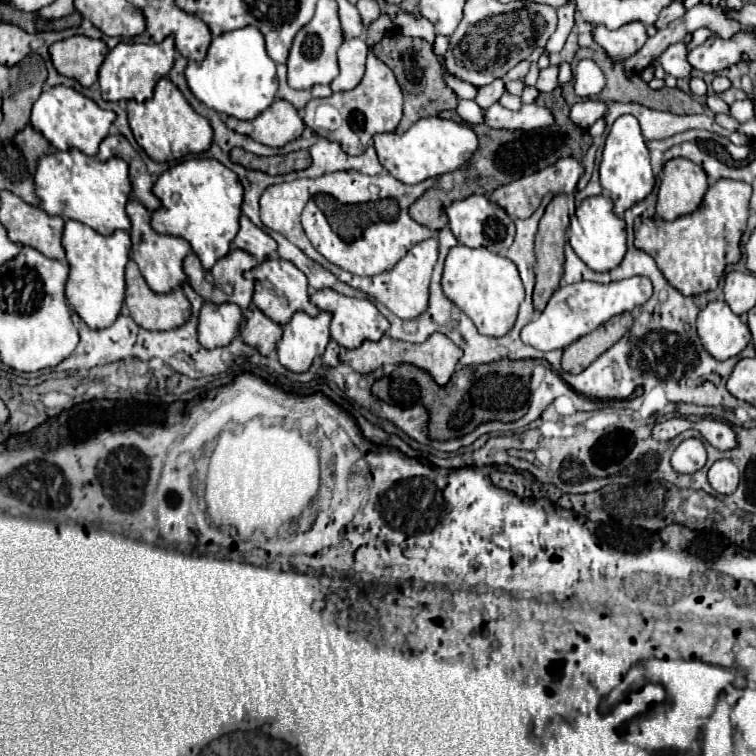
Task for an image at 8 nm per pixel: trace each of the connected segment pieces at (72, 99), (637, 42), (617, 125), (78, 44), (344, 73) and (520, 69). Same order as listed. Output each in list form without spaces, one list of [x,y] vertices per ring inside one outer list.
[[[61,84],[43,90],[43,94],[37,98],[31,112],[31,126],[39,130],[57,150],[67,150],[73,146],[87,156],[95,156],[101,140],[109,134],[109,126],[115,118],[115,112],[99,108],[91,98]]]
[[[629,22],[621,26],[619,30],[607,30],[605,26],[595,26],[595,40],[597,44],[611,56],[611,58],[627,58],[633,52],[637,52],[647,36],[645,24],[641,22]]]
[[[619,116],[613,122],[613,126],[607,134],[605,148],[603,148],[599,176],[601,176],[601,186],[611,196],[611,200],[615,204],[615,212],[619,216],[623,216],[623,212],[627,208],[641,202],[653,190],[655,174],[651,170],[649,150],[645,146],[645,140],[641,136],[641,128],[639,128],[635,116]]]
[[[71,36],[51,44],[49,54],[59,74],[75,78],[81,86],[91,86],[99,78],[99,68],[109,52],[103,40]]]
[[[361,38],[345,40],[339,48],[339,76],[331,82],[333,92],[341,90],[353,90],[359,82],[361,76],[365,74],[365,56],[367,56],[367,46]]]
[[[523,60],[521,64],[517,64],[515,68],[511,68],[511,70],[505,74],[505,80],[521,80],[521,78],[525,78],[527,70],[529,70],[529,60]]]

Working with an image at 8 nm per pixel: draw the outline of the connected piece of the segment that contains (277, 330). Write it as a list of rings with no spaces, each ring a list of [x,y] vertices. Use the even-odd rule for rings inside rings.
[[[251,308],[251,316],[245,318],[241,326],[241,338],[245,344],[257,348],[263,356],[269,356],[275,352],[277,340],[281,340],[281,326],[269,320],[257,308]]]

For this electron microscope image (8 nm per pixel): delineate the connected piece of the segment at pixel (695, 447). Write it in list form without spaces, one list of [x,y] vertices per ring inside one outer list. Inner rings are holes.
[[[697,438],[683,440],[671,456],[671,466],[681,474],[695,474],[705,466],[705,462],[707,462],[707,452],[703,442]]]

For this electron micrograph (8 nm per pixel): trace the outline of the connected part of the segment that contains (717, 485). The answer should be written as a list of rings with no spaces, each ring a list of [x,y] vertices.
[[[727,458],[717,460],[709,468],[709,484],[719,494],[733,494],[737,484],[739,484],[739,470],[737,470],[737,466],[731,460],[727,460]]]

